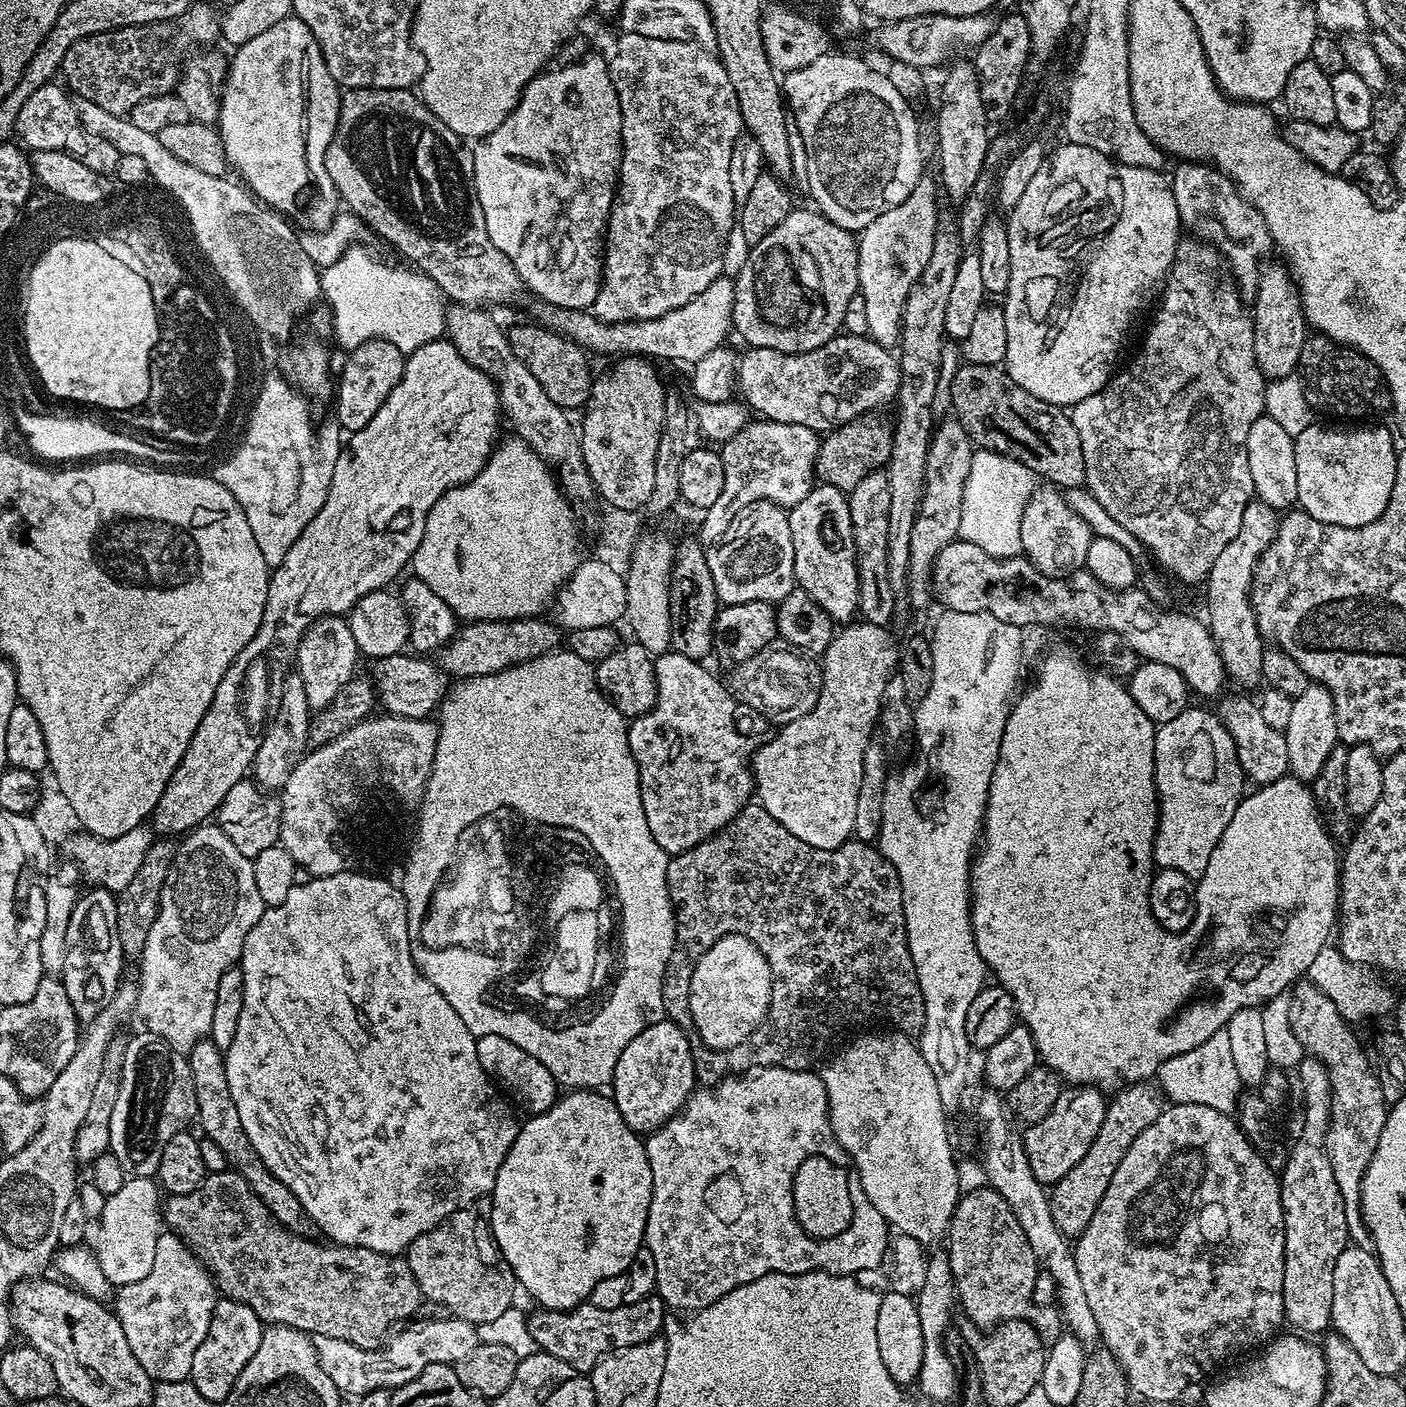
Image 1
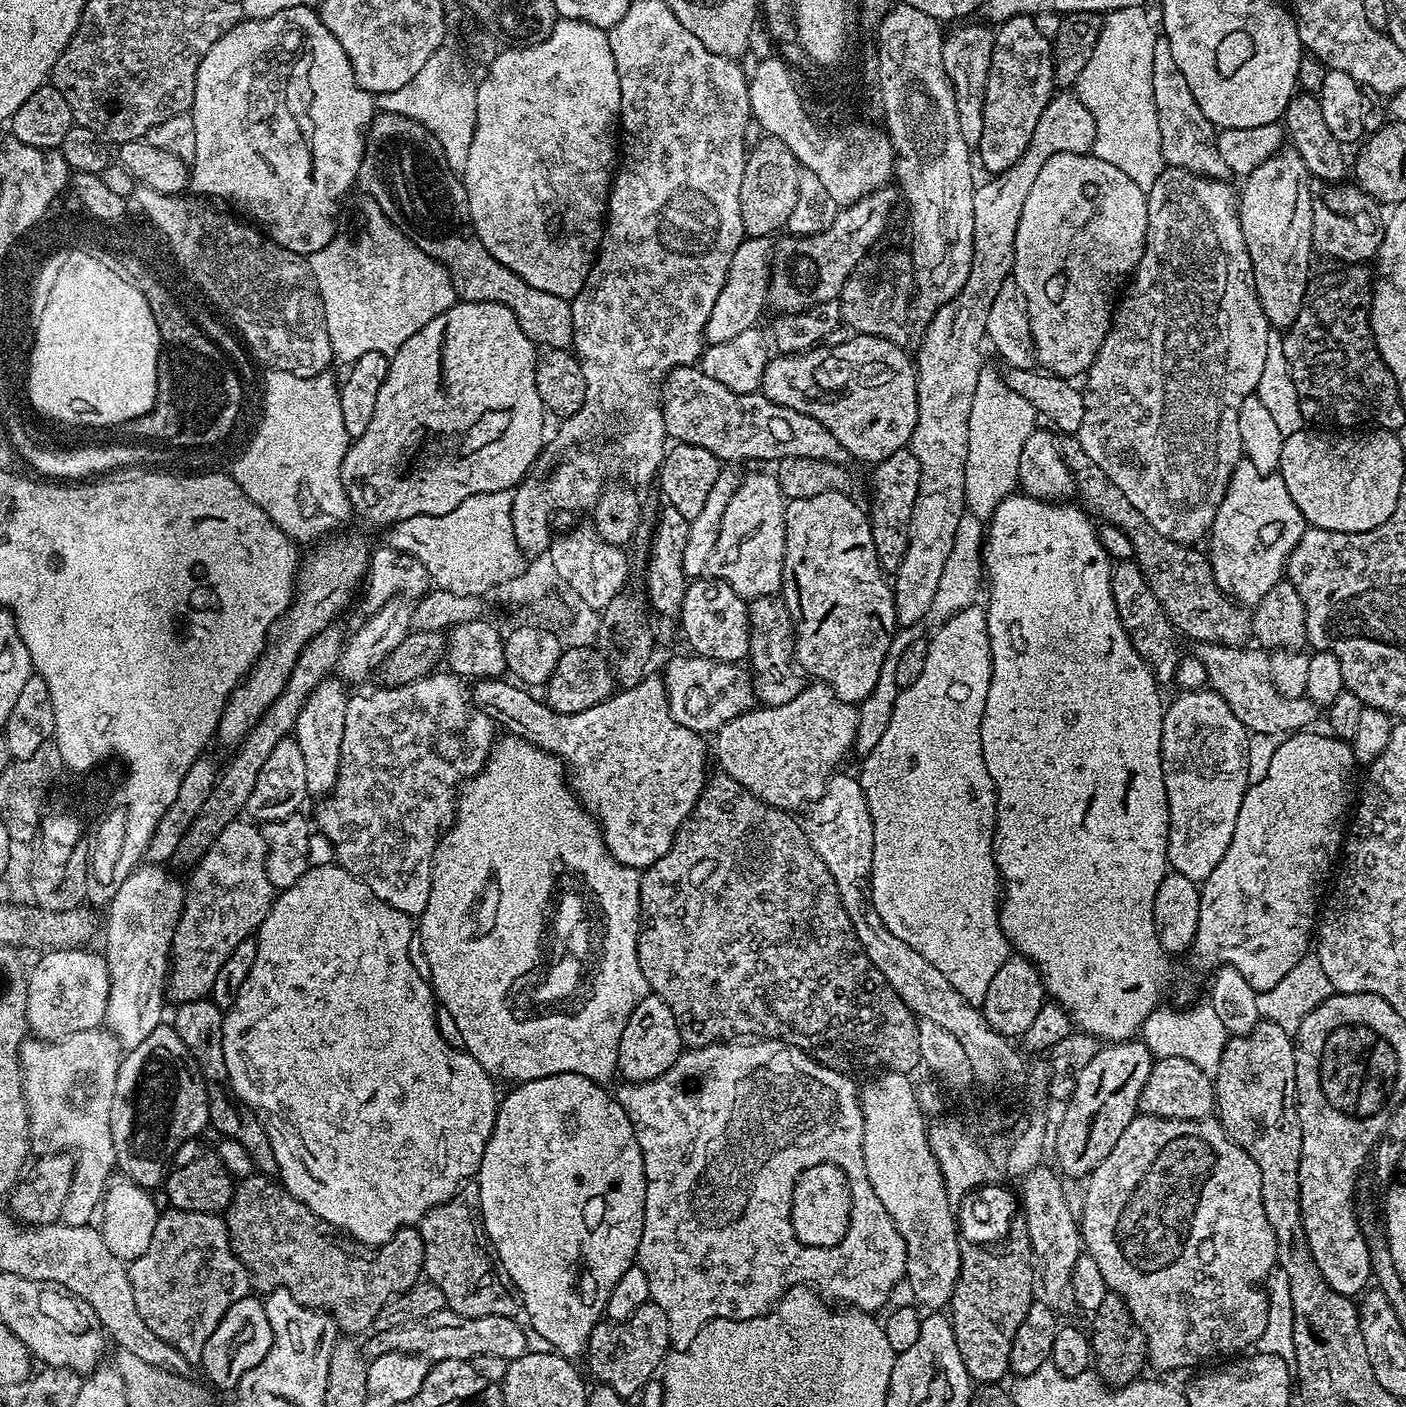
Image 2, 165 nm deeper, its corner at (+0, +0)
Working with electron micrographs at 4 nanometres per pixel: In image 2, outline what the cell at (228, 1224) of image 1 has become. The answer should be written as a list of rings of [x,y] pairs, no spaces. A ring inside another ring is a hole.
[[[253,1174],[243,1177],[235,1185],[230,1206],[223,1213],[224,1224],[228,1227],[228,1237],[240,1260],[248,1267],[251,1279],[267,1294],[275,1288],[285,1288],[302,1306],[319,1308],[328,1313],[336,1322],[341,1333],[367,1333],[375,1325],[379,1314],[389,1307],[395,1296],[417,1287],[424,1271],[424,1243],[419,1227],[399,1228],[385,1242],[369,1246],[359,1242],[349,1242],[330,1222],[318,1218],[310,1206],[298,1202],[268,1174]]]

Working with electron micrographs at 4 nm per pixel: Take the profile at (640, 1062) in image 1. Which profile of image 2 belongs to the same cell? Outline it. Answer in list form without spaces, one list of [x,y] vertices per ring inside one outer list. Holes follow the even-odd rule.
[[[649,994],[638,1002],[638,1006],[634,1006],[626,1022],[626,1030],[622,1030],[616,1066],[619,1075],[624,1075],[625,1081],[653,1080],[666,1074],[666,1070],[674,1066],[681,1051],[680,1023],[676,1021],[670,1006],[666,1006],[663,998]]]

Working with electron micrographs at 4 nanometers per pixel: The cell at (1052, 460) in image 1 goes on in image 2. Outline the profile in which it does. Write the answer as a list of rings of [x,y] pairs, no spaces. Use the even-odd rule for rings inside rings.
[[[1068,438],[1065,440],[1068,441],[1063,441],[1062,444],[1064,461],[1069,471],[1072,472],[1072,479],[1078,492],[1080,488],[1081,501],[1079,500],[1079,503],[1101,525],[1116,527],[1126,534],[1126,538],[1132,543],[1132,555],[1148,584],[1151,599],[1162,605],[1165,614],[1168,615],[1168,620],[1171,621],[1177,633],[1181,637],[1189,636],[1196,644],[1221,644],[1231,648],[1245,647],[1253,639],[1252,618],[1249,609],[1245,605],[1237,604],[1228,593],[1220,589],[1212,573],[1211,559],[1205,553],[1203,556],[1202,553],[1195,552],[1197,550],[1195,547],[1178,545],[1170,538],[1158,534],[1158,530],[1154,530],[1154,526],[1150,526],[1150,522],[1146,522],[1146,517],[1138,514],[1136,507],[1130,503],[1130,498],[1126,498],[1126,494],[1122,494],[1122,490],[1118,490],[1118,486],[1114,486],[1114,482],[1110,482],[1110,478],[1106,478],[1106,474],[1102,474],[1102,470],[1098,470],[1098,466],[1094,466],[1094,462],[1090,462],[1090,454],[1086,454],[1086,450],[1082,450],[1079,439]]]

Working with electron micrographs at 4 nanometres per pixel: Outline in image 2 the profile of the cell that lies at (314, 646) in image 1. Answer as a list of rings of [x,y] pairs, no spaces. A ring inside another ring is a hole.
[[[327,678],[313,686],[308,697],[304,700],[302,710],[296,719],[294,739],[298,742],[298,750],[302,750],[302,759],[306,762],[306,786],[309,793],[316,798],[331,792],[336,785],[340,773],[340,755],[342,754],[342,738],[346,730],[346,710],[348,709],[349,693],[344,693],[345,681],[339,678]]]

